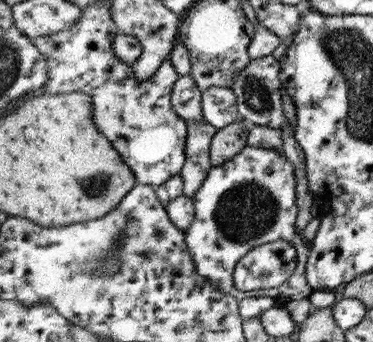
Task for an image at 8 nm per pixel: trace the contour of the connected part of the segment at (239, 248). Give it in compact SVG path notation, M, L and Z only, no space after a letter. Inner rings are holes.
M248 146L232 161L213 167L209 175L206 176L205 183L201 185L201 189L192 197L195 205L194 221L185 230L185 241L190 241L189 253L194 253L193 260L198 261L197 272L209 278L212 283L218 286L218 289L232 297L238 297L239 300L254 296L266 296L286 303L308 298L313 291L308 284L305 270L310 249L305 241L300 239L300 235L296 231L296 213L299 212L299 209L296 209L296 187L296 169L286 159L286 155L278 154L278 150ZM278 240L287 241L296 248L297 266L292 275L280 287L267 290L240 291L233 280L233 271L238 261L251 249Z

